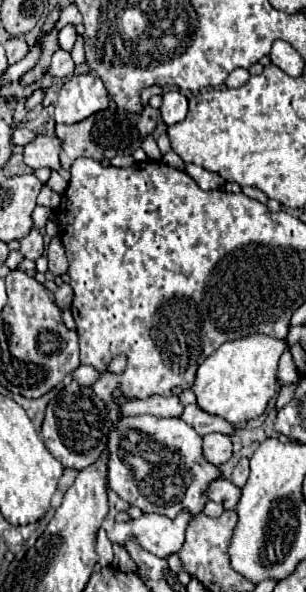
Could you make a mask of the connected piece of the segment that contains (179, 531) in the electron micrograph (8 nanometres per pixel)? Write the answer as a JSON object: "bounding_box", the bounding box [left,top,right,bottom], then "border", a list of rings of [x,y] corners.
{"bounding_box":[107,510,191,558],"border":[[[181,510],[175,518],[161,514],[143,514],[131,522],[115,522],[107,536],[117,544],[125,544],[129,536],[135,536],[145,550],[153,552],[159,558],[167,558],[181,550],[189,520],[191,514],[187,514],[187,510]]]}

